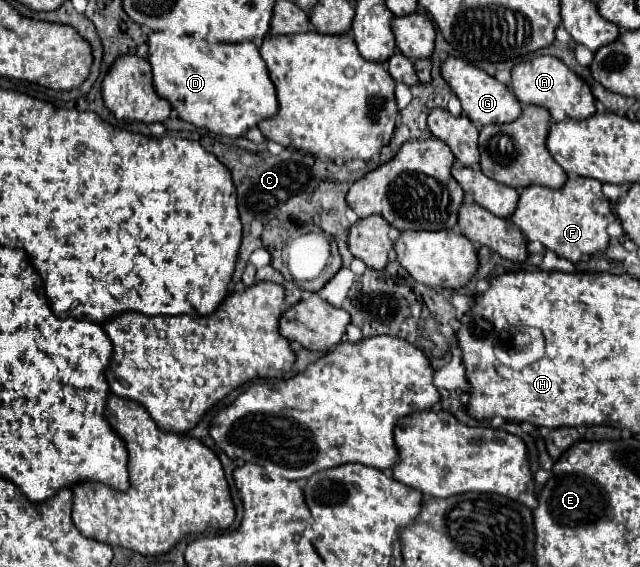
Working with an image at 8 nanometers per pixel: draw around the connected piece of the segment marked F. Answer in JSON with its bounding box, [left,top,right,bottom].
[511,178,615,262]

